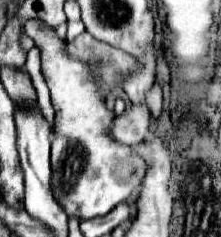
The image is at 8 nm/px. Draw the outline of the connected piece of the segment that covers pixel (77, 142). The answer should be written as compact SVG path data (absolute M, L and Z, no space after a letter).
M29 20L25 24L25 32L41 48L41 72L51 90L51 102L55 108L55 132L51 138L53 194L57 194L57 200L61 202L61 206L65 206L65 212L69 216L75 214L81 220L105 216L117 204L127 202L133 192L141 190L141 180L147 166L139 158L135 174L129 180L119 180L113 174L115 162L119 158L129 158L131 152L109 136L113 112L107 110L89 70L85 70L81 62L65 54L65 42L59 40L51 28L41 30L35 20Z

